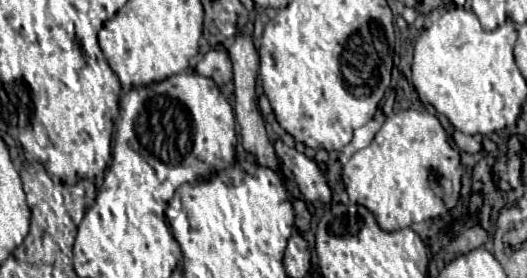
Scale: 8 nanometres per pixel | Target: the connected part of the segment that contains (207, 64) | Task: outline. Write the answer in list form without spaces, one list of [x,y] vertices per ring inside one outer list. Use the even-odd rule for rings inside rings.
[[[208,50],[196,64],[196,72],[212,78],[218,86],[224,86],[232,80],[232,60],[224,50]]]

